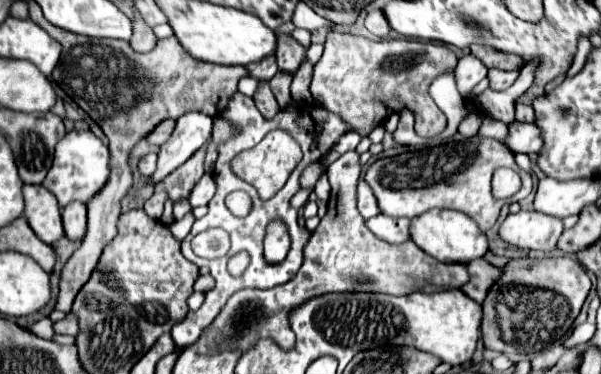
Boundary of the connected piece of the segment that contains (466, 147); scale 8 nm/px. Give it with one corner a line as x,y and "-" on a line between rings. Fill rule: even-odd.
474,135
470,139
456,137
440,145
376,159
364,179
372,187
380,211
390,217
414,219
430,209
456,209
470,215
482,231
488,231
496,223
504,205
522,201
532,191
532,177
518,169
514,153
508,151
504,143
482,135
-
498,167
514,169
522,177
520,191
508,199
496,199
492,195
492,175

